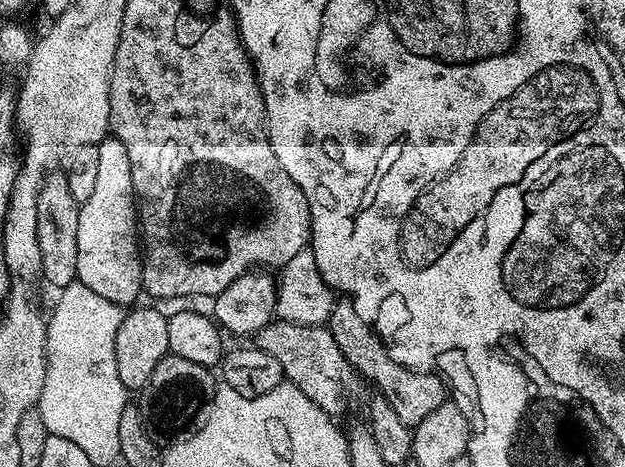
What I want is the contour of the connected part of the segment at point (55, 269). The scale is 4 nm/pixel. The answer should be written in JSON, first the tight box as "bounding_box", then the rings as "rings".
{"bounding_box":[38,171,80,290],"rings":[[[63,171],[49,172],[38,194],[38,250],[42,250],[43,283],[53,284],[61,290],[77,281],[78,270],[78,214],[80,205],[74,194],[70,194],[70,182]]]}

